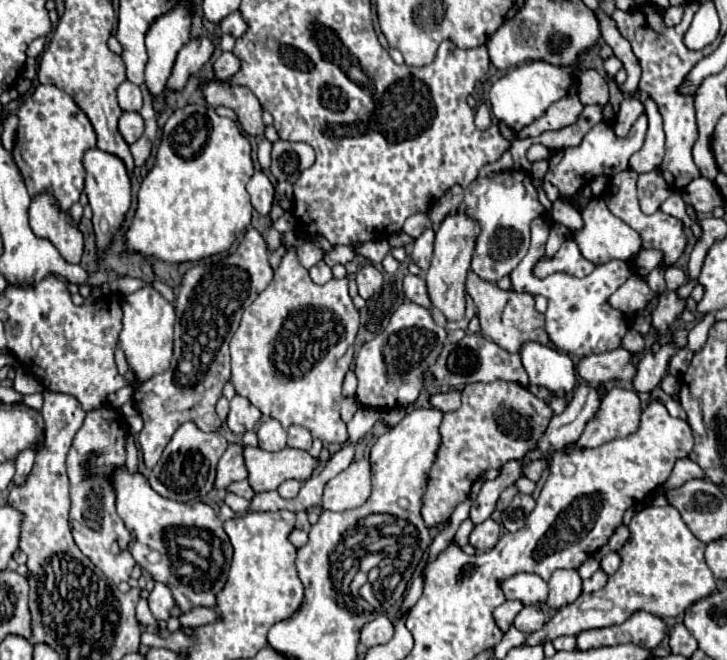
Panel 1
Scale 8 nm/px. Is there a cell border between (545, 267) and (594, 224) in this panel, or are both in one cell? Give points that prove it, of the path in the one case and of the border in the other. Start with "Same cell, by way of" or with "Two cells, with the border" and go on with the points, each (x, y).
Two cells, with the border (572, 238), (579, 246), (583, 257), (587, 261), (594, 263), (594, 266)

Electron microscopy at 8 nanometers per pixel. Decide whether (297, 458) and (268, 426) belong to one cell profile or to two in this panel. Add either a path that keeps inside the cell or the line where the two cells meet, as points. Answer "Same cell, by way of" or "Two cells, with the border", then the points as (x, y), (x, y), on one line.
Two cells, with the border (258, 446), (261, 449), (270, 452), (282, 451), (283, 449), (285, 449), (285, 447), (288, 446)

